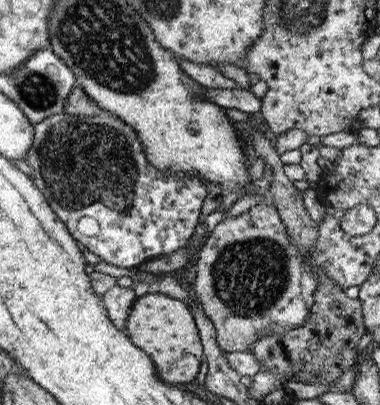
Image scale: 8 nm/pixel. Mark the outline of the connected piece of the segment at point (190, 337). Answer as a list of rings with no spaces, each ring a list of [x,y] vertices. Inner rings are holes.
[[[148,292],[137,297],[130,308],[125,330],[132,342],[152,358],[162,382],[185,384],[198,378],[205,355],[197,324],[186,302],[162,293]]]

